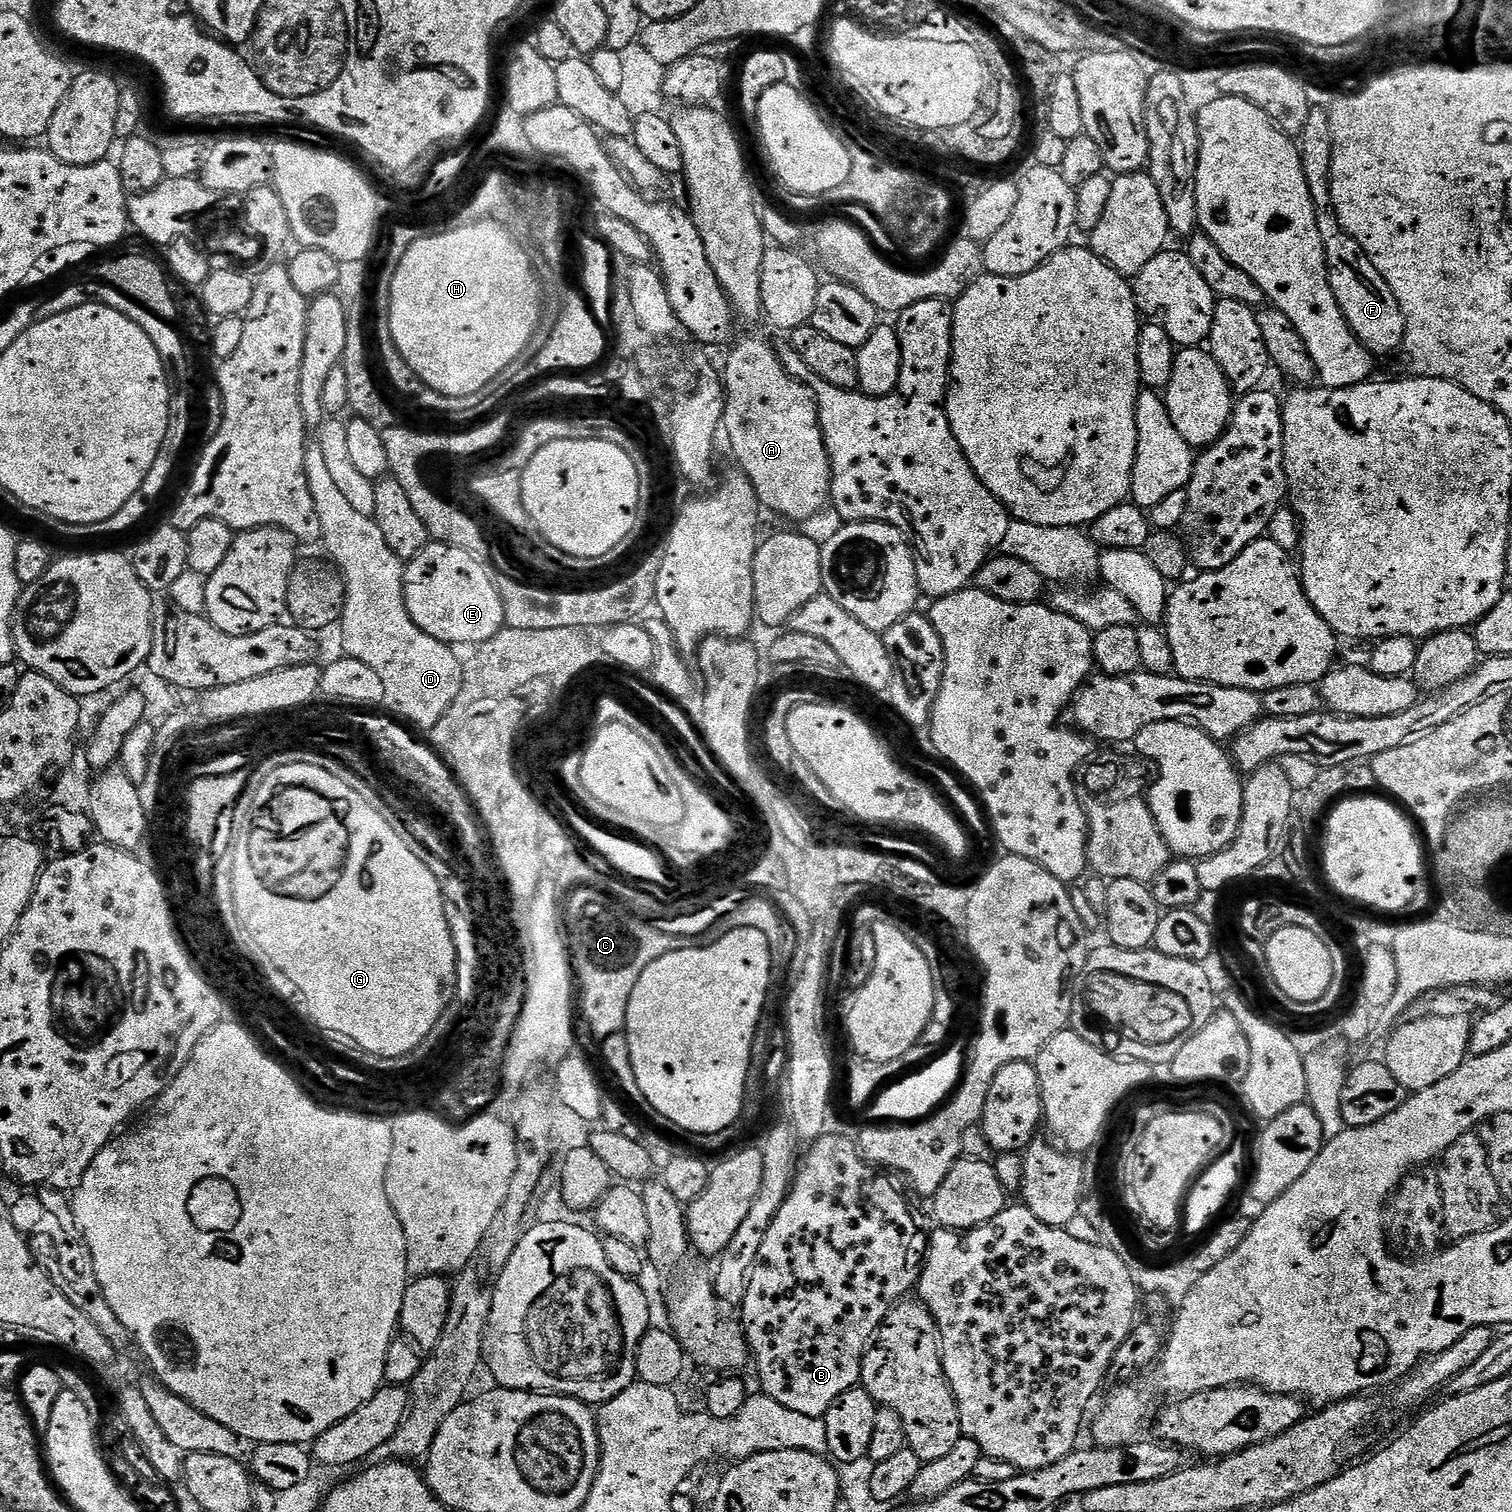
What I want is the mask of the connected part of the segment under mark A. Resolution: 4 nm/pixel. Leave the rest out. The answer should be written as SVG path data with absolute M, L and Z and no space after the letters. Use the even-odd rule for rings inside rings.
M744 340L728 356L728 361L724 364L722 371L722 383L724 385L724 418L722 421L723 431L728 431L728 444L732 447L732 452L736 455L736 460L740 463L739 471L747 476L748 481L754 486L756 497L760 499L761 505L772 512L777 512L780 516L785 516L788 520L803 522L809 520L814 514L825 511L829 507L832 495L832 463L828 457L828 451L824 445L824 435L820 429L820 419L816 409L816 399L812 397L812 391L808 386L795 380L782 366L777 349L771 348L764 340Z

